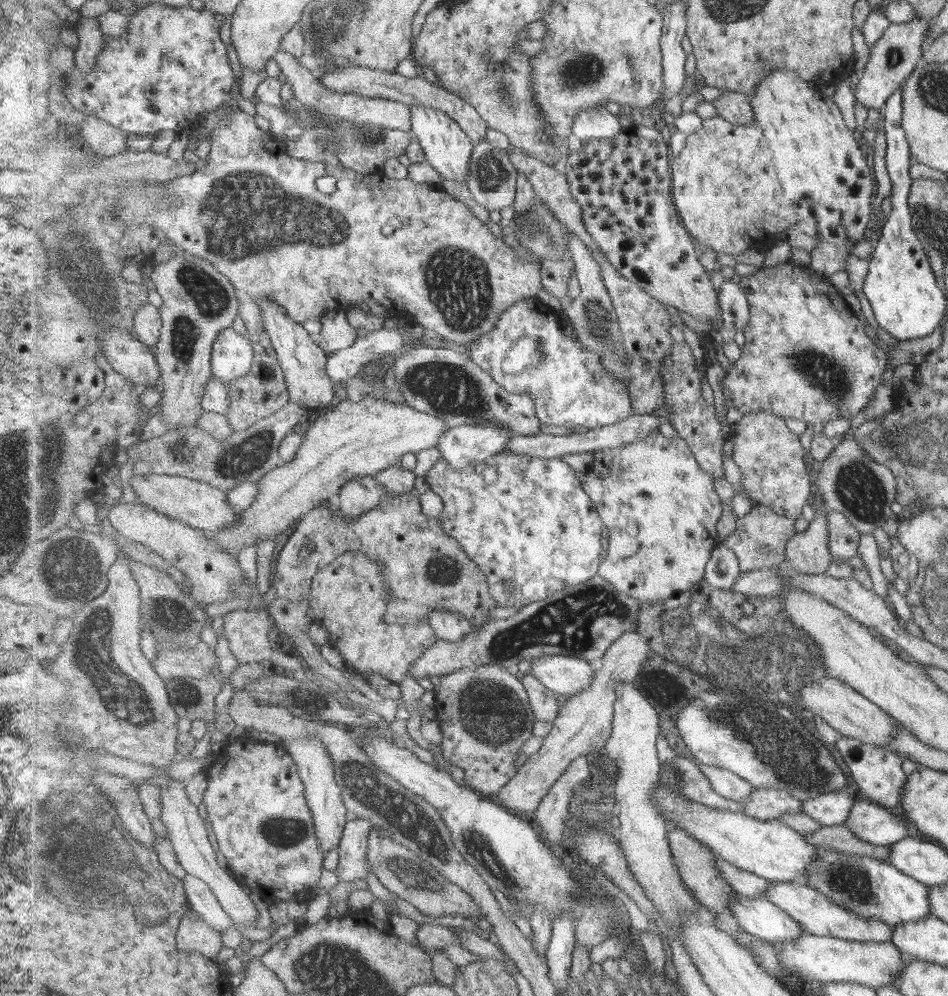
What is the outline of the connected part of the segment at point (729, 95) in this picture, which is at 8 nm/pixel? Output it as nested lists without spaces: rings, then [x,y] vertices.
[[[721,90],[720,95],[711,103],[717,113],[732,124],[742,125],[756,122],[751,95],[742,91]]]

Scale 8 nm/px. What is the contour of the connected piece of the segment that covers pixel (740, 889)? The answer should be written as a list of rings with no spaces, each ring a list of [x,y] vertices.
[[[721,858],[717,860],[717,868],[719,868],[721,876],[725,876],[727,882],[731,884],[731,888],[739,895],[763,897],[765,896],[765,889],[773,885],[773,881],[759,875],[750,874],[748,871],[737,868],[734,864]]]

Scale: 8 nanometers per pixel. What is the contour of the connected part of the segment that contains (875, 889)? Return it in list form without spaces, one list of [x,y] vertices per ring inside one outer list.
[[[817,846],[817,857],[807,867],[807,872],[809,877],[802,882],[829,896],[831,902],[849,908],[858,918],[879,920],[889,927],[894,927],[928,916],[929,887],[918,880],[913,880],[913,877],[907,876],[886,861],[841,851],[824,850],[821,846]]]

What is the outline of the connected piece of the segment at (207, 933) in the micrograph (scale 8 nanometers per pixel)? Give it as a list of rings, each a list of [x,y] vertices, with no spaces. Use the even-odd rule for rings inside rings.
[[[185,916],[180,924],[179,936],[177,936],[179,950],[181,952],[201,952],[207,958],[217,961],[217,956],[224,947],[221,932],[203,918],[193,921],[189,920],[189,916]]]

